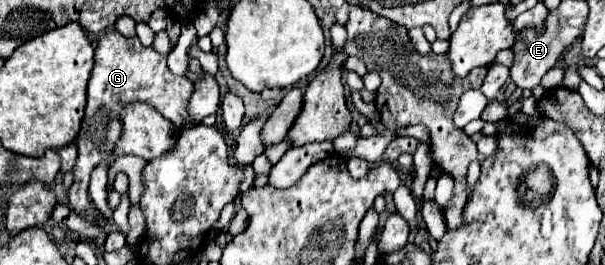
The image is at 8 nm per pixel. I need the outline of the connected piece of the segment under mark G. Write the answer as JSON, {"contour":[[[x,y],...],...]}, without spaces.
{"contour":[[[109,30],[101,36],[99,46],[95,50],[95,66],[89,78],[89,92],[87,92],[87,108],[85,108],[85,118],[81,124],[81,132],[75,140],[77,144],[77,164],[73,168],[73,184],[67,190],[67,200],[69,200],[69,208],[75,210],[77,214],[85,214],[89,210],[91,204],[91,194],[89,194],[89,178],[91,172],[95,170],[95,166],[99,162],[113,162],[113,150],[121,138],[121,116],[119,112],[123,110],[125,104],[133,104],[133,102],[141,102],[141,104],[149,104],[153,106],[163,118],[167,118],[169,122],[173,122],[177,128],[189,128],[193,126],[193,118],[189,118],[187,106],[189,106],[189,94],[193,94],[193,82],[185,76],[175,76],[169,68],[167,68],[167,54],[159,54],[155,52],[153,46],[141,46],[139,38],[127,38],[123,34],[119,34],[117,30]]]}

